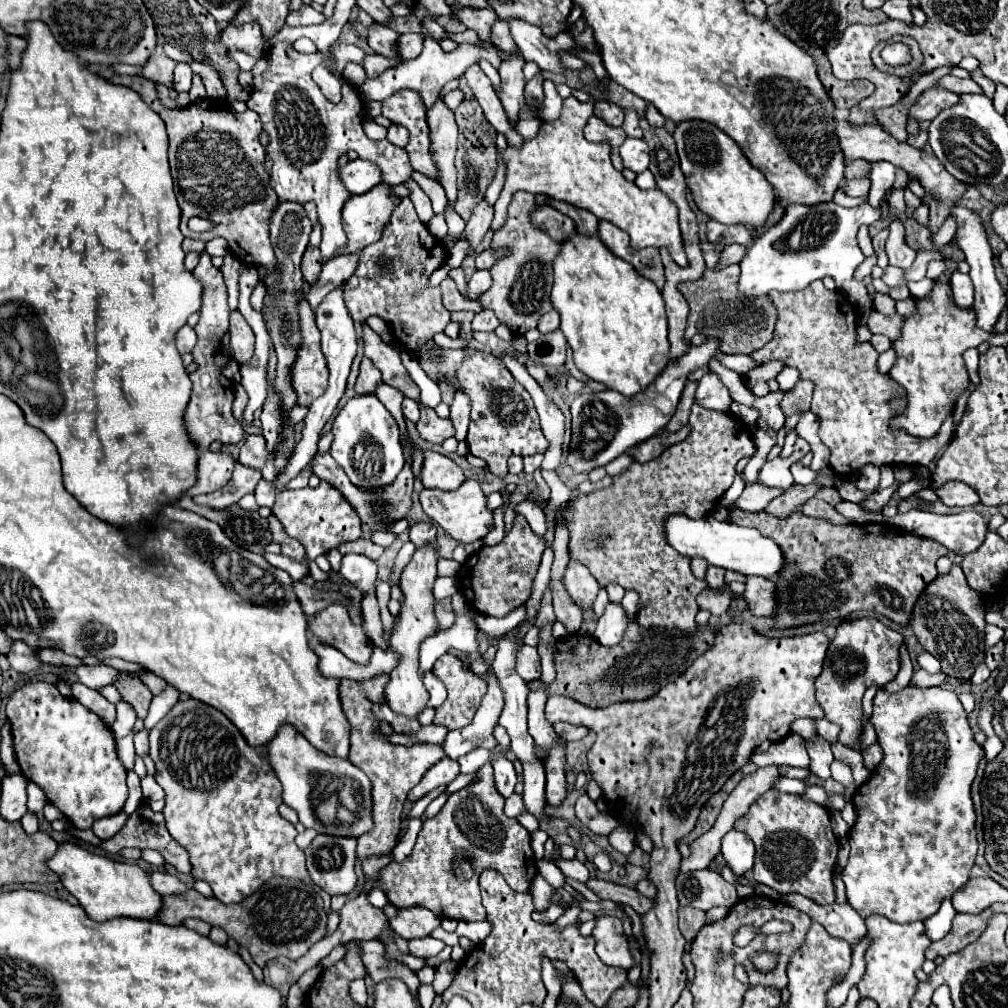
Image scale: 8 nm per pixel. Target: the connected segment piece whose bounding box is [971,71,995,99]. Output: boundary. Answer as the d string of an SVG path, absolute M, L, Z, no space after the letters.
M973 71L973 73L971 73L971 79L983 89L983 95L985 95L985 97L993 99L993 95L995 95L995 83L991 83L981 71Z

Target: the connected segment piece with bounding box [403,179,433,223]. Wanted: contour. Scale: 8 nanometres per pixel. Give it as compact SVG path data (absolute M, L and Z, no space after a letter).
M407 179L403 185L409 189L409 199L413 201L417 215L423 219L423 223L427 223L433 217L433 209L431 209L429 195L413 179Z

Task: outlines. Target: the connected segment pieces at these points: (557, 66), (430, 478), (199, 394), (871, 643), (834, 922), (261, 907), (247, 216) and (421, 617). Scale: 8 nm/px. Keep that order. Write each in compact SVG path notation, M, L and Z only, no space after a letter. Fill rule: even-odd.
M507 19L509 31L513 41L519 45L521 55L525 61L537 63L543 71L563 71L559 59L557 59L557 49L555 49L555 39L547 37L539 27L523 21L523 19Z
M423 451L421 481L425 489L453 491L465 481L465 475L451 457L435 451Z
M207 251L201 253L199 265L193 269L193 275L203 285L203 297L201 297L201 311L199 311L199 323L195 325L197 333L197 345L193 349L193 361L197 363L197 371L191 373L193 391L191 399L185 409L185 429L189 439L197 445L197 449L207 449L213 441L235 445L241 439L245 439L245 431L241 423L231 413L233 403L233 383L221 373L227 363L231 361L229 355L229 307L227 307L227 287L223 280L223 273L211 263L211 255Z
M875 617L845 619L837 627L837 635L827 649L821 675L815 679L815 697L819 707L825 711L825 719L839 725L841 731L837 741L853 747L859 739L859 727L863 723L861 699L867 687L885 687L899 673L899 647L903 645L903 635L889 629Z
M799 893L783 895L781 901L787 905L793 905L795 909L799 909L803 913L807 913L813 921L819 921L831 935L847 939L851 945L859 943L867 933L863 919L855 913L855 909L849 905L849 901L821 907L821 905L813 903L811 899L799 895Z
M271 879L257 893L243 899L243 903L225 905L219 899L207 899L195 889L189 889L181 895L163 895L161 911L157 913L157 921L165 925L181 925L187 917L201 919L211 927L223 929L231 939L237 941L239 947L245 947L253 961L259 967L265 967L267 961L283 955L289 959L303 957L313 943L323 939L327 915L323 913L323 901L319 895L319 887L309 887L305 881L295 879Z
M115 75L111 81L133 87L167 125L171 175L181 207L181 233L205 243L216 237L227 239L233 257L237 257L241 263L255 265L265 271L261 279L265 285L265 277L273 275L275 267L279 265L269 241L269 215L275 209L277 195L269 187L269 175L265 175L263 169L265 147L259 141L259 115L251 109L235 113L219 99L203 99L187 105L187 109L181 111L167 109L159 99L155 81L149 81L141 75ZM193 215L211 219L217 225L215 231L189 231L187 221Z
M419 547L411 559L411 563L401 573L401 611L395 617L395 627L389 635L389 647L399 655L397 667L389 675L389 683L385 685L385 701L397 713L409 719L417 719L419 713L427 707L429 693L423 685L423 673L419 669L419 647L421 643L437 633L437 617L435 617L435 597L433 583L437 577L437 549L435 547Z

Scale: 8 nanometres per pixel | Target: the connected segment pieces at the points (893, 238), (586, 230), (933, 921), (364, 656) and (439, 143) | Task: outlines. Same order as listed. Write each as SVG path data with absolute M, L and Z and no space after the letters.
M893 219L889 225L889 239L887 239L887 255L889 263L897 265L901 269L909 269L915 261L915 251L905 243L905 227L901 219Z
M547 197L547 205L551 205L551 207L555 207L557 211L569 215L569 217L575 221L579 233L583 233L583 235L595 235L595 233L597 233L597 223L599 223L599 219L597 219L593 213L583 211L583 209L579 209L579 207L573 207L573 205L565 203L565 201L555 201L555 199L551 199L551 197Z
M945 899L939 907L939 911L935 915L931 915L929 919L925 919L925 929L927 929L927 937L931 941L943 939L949 929L951 929L951 921L955 917L955 909L951 905L951 899Z
M335 601L327 609L313 615L309 631L313 633L315 641L339 647L339 651L343 651L343 655L355 663L364 665L372 655L373 643L366 636L363 626L351 623L343 603Z
M443 97L435 101L435 105L427 111L427 121L431 129L431 149L433 159L439 163L439 183L443 185L449 195L457 195L457 171L453 165L455 151L457 151L457 123L453 117L453 111L443 103Z

